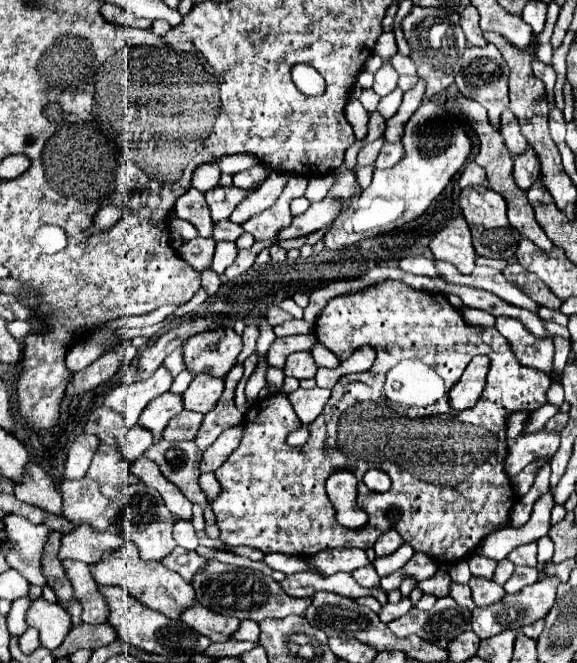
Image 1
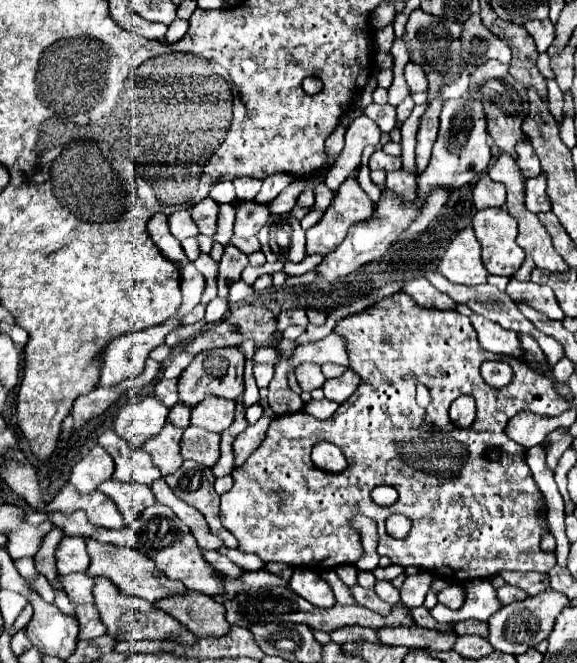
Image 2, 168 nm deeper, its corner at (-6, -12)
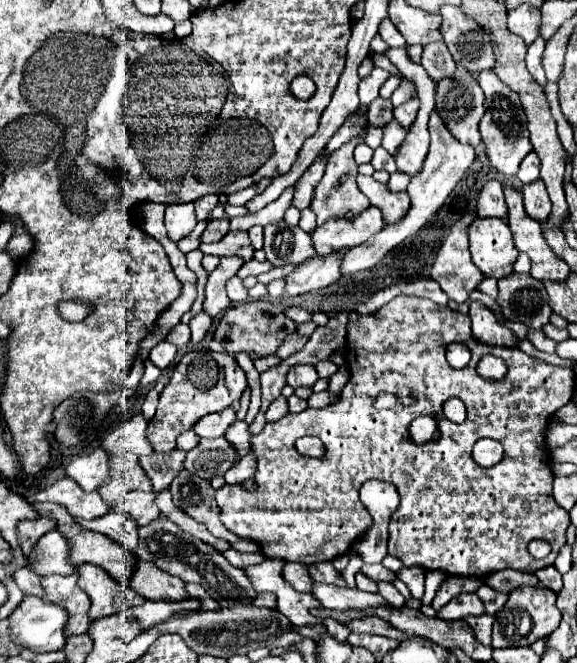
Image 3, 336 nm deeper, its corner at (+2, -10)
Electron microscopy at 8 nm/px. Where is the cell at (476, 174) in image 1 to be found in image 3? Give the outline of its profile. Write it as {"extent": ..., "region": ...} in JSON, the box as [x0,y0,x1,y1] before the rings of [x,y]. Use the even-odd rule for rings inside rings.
{"extent":[478,180,506,218],"region":[[[490,180],[480,196],[478,196],[478,216],[482,218],[506,218],[506,202],[504,202],[504,192],[502,192],[502,184],[496,180]]]}

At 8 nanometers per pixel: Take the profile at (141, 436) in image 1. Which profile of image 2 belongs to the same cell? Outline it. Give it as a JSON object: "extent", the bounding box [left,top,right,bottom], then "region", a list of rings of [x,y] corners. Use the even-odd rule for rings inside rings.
{"extent":[98,430,162,486],"region":[[[106,430],[102,436],[98,436],[98,444],[114,458],[116,470],[112,478],[120,482],[140,482],[150,486],[162,476],[146,452],[130,448],[114,430]]]}

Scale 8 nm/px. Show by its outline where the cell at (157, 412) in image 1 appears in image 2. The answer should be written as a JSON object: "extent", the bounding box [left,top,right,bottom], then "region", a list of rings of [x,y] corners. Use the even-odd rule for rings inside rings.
{"extent":[142,420,182,476],"region":[[[166,420],[162,432],[142,446],[142,450],[152,454],[152,462],[160,468],[162,476],[174,474],[182,466],[182,456],[178,450],[182,432],[182,428],[176,428],[170,420]]]}

